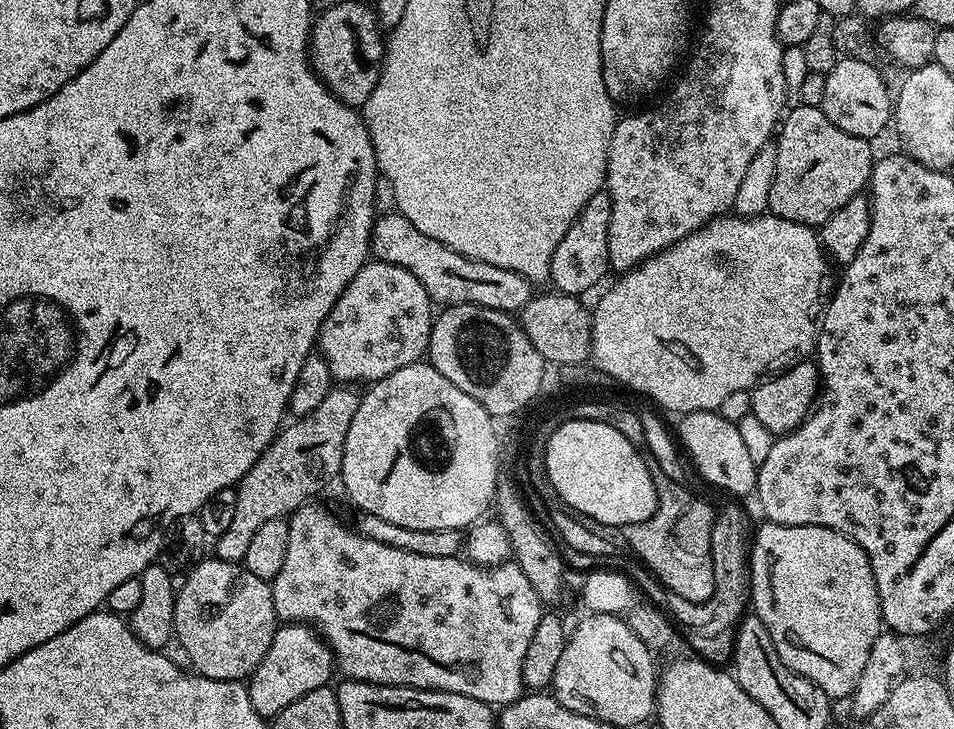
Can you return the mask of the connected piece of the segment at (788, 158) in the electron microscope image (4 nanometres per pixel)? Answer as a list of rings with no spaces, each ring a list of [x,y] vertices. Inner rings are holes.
[[[802,103],[795,107],[783,117],[774,140],[778,170],[774,186],[770,186],[768,212],[790,222],[819,226],[825,224],[834,210],[846,206],[850,198],[869,187],[873,145],[854,134],[846,134],[846,130],[838,130],[820,107]]]

